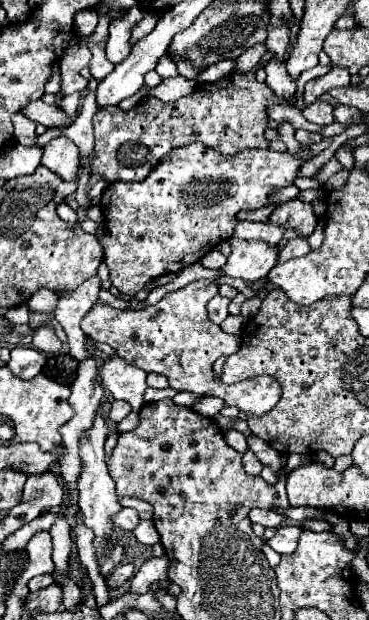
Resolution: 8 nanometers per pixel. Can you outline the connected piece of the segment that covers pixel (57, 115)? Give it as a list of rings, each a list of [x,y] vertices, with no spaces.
[[[37,100],[37,102],[29,104],[29,106],[25,106],[25,116],[39,122],[39,124],[45,124],[47,128],[67,126],[71,122],[71,116],[67,116],[65,110],[61,110],[55,104],[47,104],[43,100]]]

